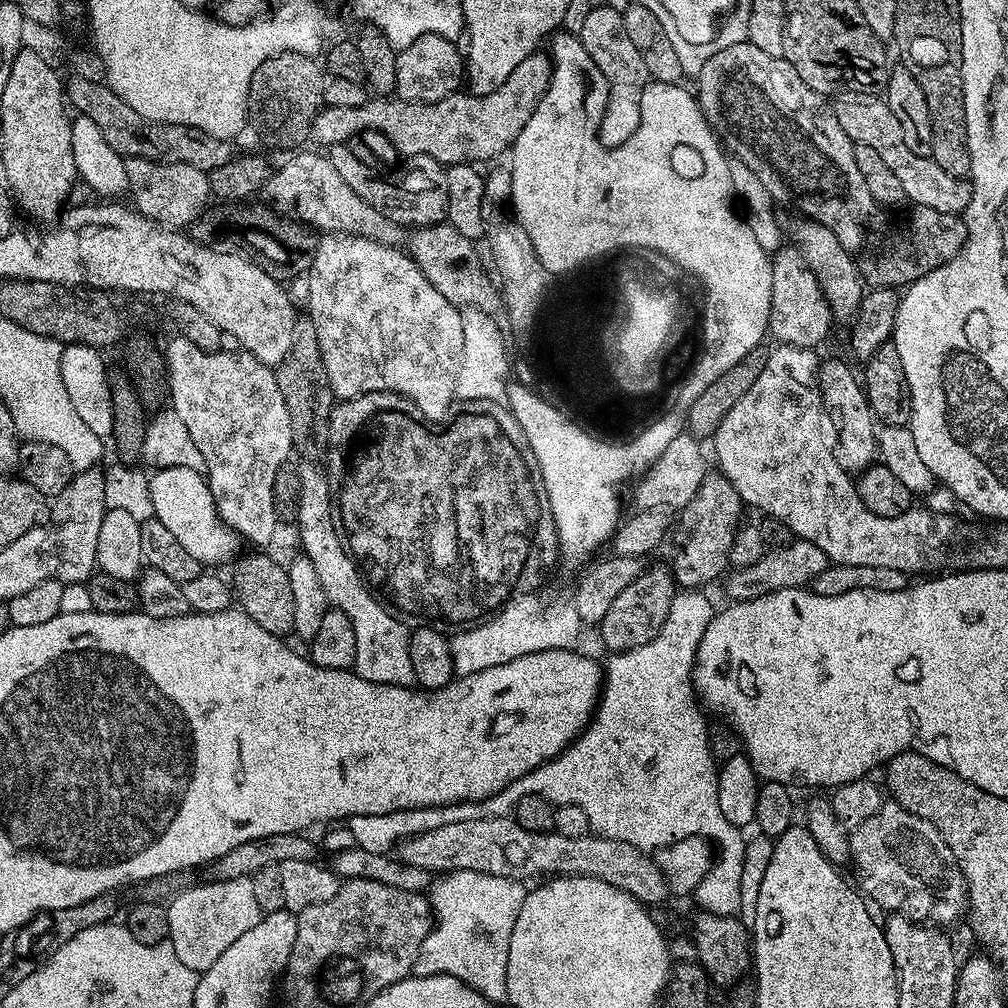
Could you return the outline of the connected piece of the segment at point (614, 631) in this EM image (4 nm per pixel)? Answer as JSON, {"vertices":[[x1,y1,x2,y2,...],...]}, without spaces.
{"vertices":[[667,567,652,568,641,571,638,578,634,578,634,582,630,582,630,586,626,586,626,590,622,590,622,594,618,594,618,598,614,598,614,603,610,605,610,610,606,610,606,618,602,618,598,625,600,631,600,640,608,647,609,653,625,652,626,650,634,650,638,646,646,646,646,642,653,640,655,636,664,629,666,618,670,614,670,602,676,596,678,585,672,579,672,573]]}

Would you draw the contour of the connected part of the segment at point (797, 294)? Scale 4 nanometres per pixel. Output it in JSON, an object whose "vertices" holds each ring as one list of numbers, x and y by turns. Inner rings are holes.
{"vertices":[[795,246,781,247,771,257,772,261,772,297,770,298,770,318,768,326,771,335,777,336,780,344,789,344,795,348,819,349,819,344,828,336,834,325,832,307,826,302,820,289,818,278,808,268,800,249]]}

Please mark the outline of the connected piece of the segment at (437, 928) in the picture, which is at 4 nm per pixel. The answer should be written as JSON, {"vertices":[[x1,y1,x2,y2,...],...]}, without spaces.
{"vertices":[[454,871,441,875,430,888,430,903,434,923,430,934,422,942,416,959,415,975,433,976,447,974,466,982,481,992,487,1000,507,1001,506,958,510,954,510,934,514,934,514,922,526,895,525,885,519,880,507,880,501,876,487,876,481,872]]}

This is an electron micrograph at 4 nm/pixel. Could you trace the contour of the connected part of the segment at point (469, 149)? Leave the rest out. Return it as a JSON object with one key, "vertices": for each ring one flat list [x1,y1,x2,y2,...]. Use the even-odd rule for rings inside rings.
{"vertices":[[540,50,531,52,510,73,510,78,506,78,506,82,502,82,502,86,498,86,498,90,494,90,485,96,474,96,467,91,457,90,452,95,442,98,436,104,415,104,399,98,369,98,362,106,334,106,333,108,325,106,314,118,311,139,324,144,323,146,347,144,350,138,354,138,354,134,369,128,386,134,386,138,390,138,390,142,394,142,397,153,404,158,429,156,445,166,450,164,476,164,481,162,480,160,492,160,495,156,502,155,503,152,505,155,511,149,512,143,518,138,518,134,522,134,522,126,526,126,526,122,530,122,530,114,534,114,538,102,550,86,552,58,551,55,544,53,543,56,542,53,543,51]]}

